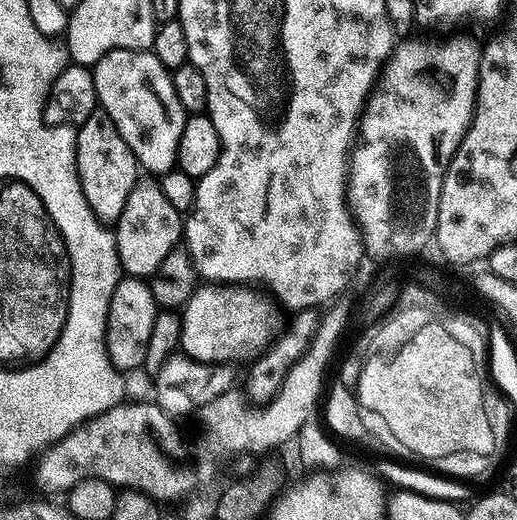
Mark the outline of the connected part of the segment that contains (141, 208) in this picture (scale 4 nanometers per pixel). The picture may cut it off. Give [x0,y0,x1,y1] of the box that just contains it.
[114,177,184,277]

